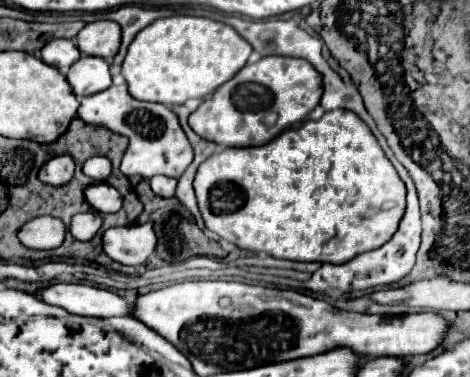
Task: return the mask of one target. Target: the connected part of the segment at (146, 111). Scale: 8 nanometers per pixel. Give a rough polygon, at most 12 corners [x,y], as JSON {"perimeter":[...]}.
{"perimeter":[[126,84],[82,98],[78,118],[130,146],[126,176],[180,178],[194,158],[178,116]]}

